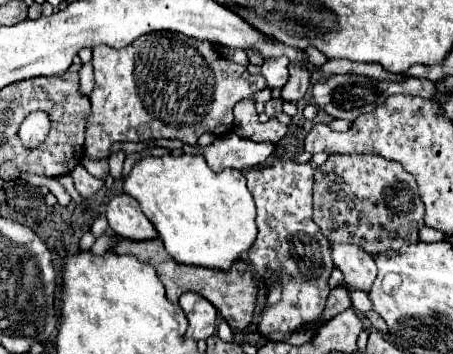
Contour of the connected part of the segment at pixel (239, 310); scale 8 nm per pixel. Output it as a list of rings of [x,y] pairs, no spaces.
[[[120,239],[114,247],[116,253],[120,255],[134,255],[136,259],[140,259],[142,263],[150,263],[156,269],[158,279],[162,281],[164,289],[166,289],[166,297],[172,303],[178,303],[178,297],[186,291],[194,291],[204,295],[216,309],[218,313],[226,319],[226,323],[232,329],[246,329],[252,323],[252,315],[254,315],[254,307],[256,307],[256,295],[258,295],[258,287],[254,281],[254,275],[248,267],[248,263],[244,259],[236,259],[234,265],[228,271],[218,271],[218,269],[206,269],[206,267],[186,267],[176,263],[174,259],[170,259],[170,255],[166,253],[166,249],[162,247],[162,239],[150,239],[150,241],[130,241],[130,239]]]

